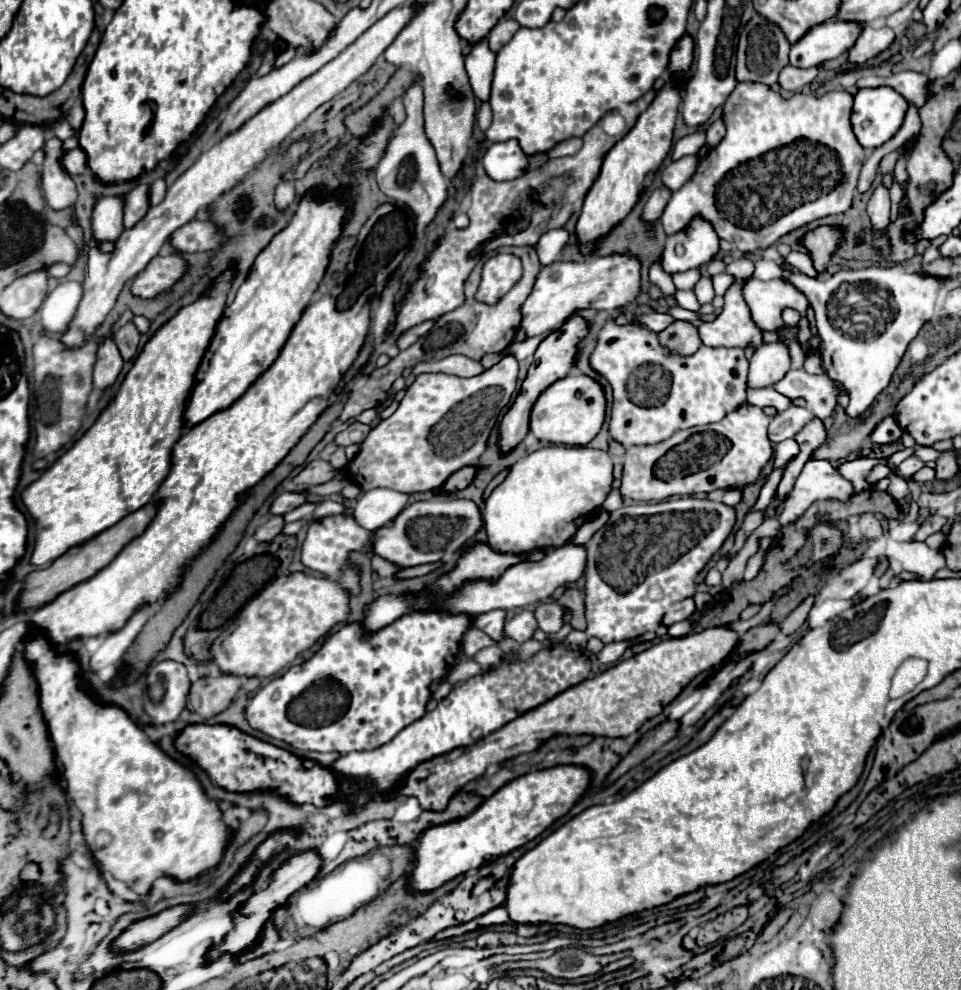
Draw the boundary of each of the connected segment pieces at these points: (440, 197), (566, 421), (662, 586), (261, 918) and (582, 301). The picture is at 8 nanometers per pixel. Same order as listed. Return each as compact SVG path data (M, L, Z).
M413 84L403 96L403 104L407 110L407 120L389 138L385 154L377 164L377 184L383 194L395 198L413 212L417 234L421 234L425 224L435 218L437 210L447 200L447 182L439 170L435 150L423 130L423 88Z
M585 374L565 376L553 382L535 402L531 410L531 432L549 444L565 444L565 446L585 446L589 444L601 430L605 422L605 390L603 386Z
M677 498L661 504L633 504L611 512L609 524L587 542L587 636L595 636L603 644L609 644L633 640L643 632L655 632L673 604L695 596L695 578L723 546L733 526L733 506L695 498Z
M305 850L305 852L297 852L297 854L289 856L289 858L273 872L269 886L267 886L265 890L257 892L257 894L251 894L251 896L249 896L243 904L239 904L239 908L231 914L233 928L227 932L227 936L225 936L219 944L213 944L213 946L207 950L205 962L211 964L211 962L217 962L219 958L223 958L225 954L229 954L229 956L239 956L239 954L243 954L245 950L255 948L257 942L259 942L259 934L261 934L265 922L273 916L273 912L275 912L277 908L283 908L283 906L289 902L289 898L291 898L299 888L303 888L305 884L309 884L309 882L319 874L321 864L323 864L323 860L321 860L321 856L319 856L317 850Z
M609 254L609 256L589 256L583 262L553 262L543 266L537 274L533 292L521 306L521 330L527 336L543 336L561 326L571 314L583 310L613 310L623 308L633 302L641 292L641 262L629 254Z

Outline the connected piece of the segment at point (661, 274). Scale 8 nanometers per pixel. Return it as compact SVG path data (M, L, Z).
M653 263L650 266L649 278L651 278L651 280L653 280L653 283L658 285L659 288L663 290L663 296L665 296L665 294L669 294L669 296L665 296L665 298L667 298L665 302L667 302L669 306L677 306L677 304L673 304L673 302L677 302L677 300L673 298L673 294L675 294L677 290L675 290L672 276L665 273L660 264Z

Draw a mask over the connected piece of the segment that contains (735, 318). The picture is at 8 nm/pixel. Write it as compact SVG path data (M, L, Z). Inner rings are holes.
M735 280L725 292L725 306L721 314L699 328L705 346L725 346L725 348L757 348L763 344L763 332L753 324L749 308L741 296L741 284L745 280Z

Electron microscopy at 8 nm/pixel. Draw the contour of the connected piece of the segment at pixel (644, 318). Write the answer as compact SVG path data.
M644 314L636 316L636 321L649 326L653 332L661 332L661 330L665 330L673 322L673 318L671 318L671 314Z

